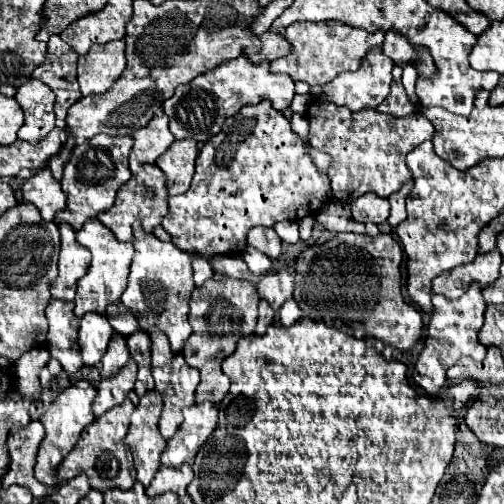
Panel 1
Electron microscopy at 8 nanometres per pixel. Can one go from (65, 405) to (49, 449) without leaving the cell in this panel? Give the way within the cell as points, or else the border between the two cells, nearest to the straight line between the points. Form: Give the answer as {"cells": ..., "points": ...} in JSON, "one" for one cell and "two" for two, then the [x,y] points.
{"cells":"one","points":[[55,425]]}

